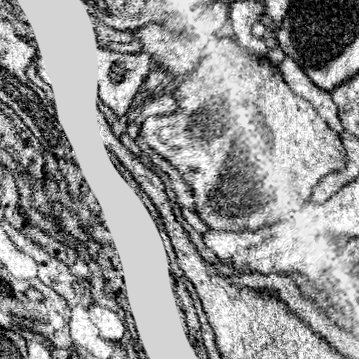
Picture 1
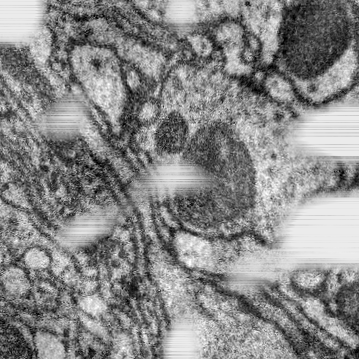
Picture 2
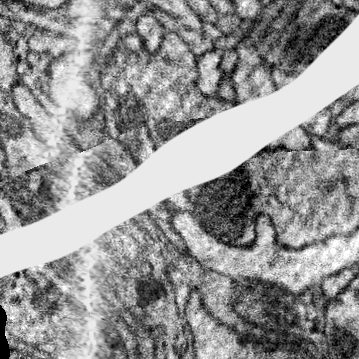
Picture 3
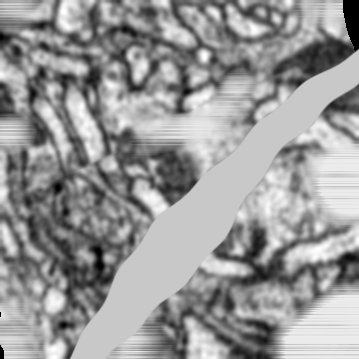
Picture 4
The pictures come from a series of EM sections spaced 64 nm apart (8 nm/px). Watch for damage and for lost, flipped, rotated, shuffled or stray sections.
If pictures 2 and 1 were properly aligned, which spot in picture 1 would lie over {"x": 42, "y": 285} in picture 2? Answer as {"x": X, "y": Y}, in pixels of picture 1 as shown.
{"x": 29, "y": 293}

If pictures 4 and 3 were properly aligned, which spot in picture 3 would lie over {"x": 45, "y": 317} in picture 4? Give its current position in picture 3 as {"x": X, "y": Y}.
{"x": 66, "y": 351}

